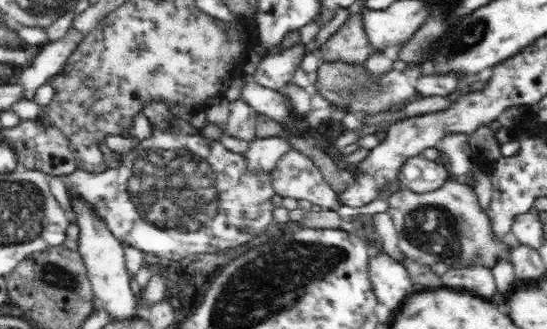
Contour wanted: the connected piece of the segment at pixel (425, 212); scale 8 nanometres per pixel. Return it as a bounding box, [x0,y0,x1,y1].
[386,179,515,269]

